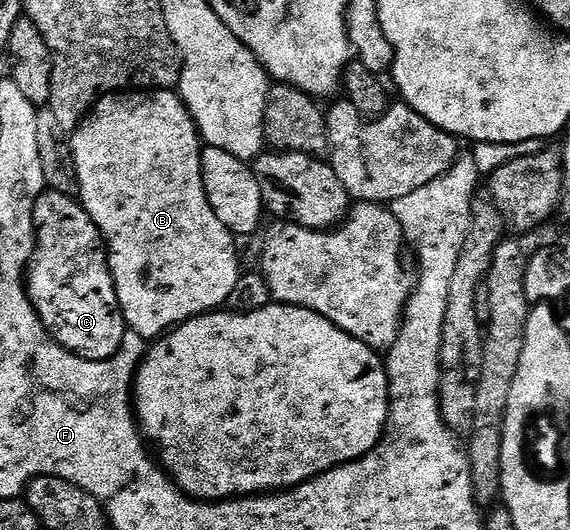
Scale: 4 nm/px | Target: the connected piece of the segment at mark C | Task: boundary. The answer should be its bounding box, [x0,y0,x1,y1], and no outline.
[28,191,128,361]

